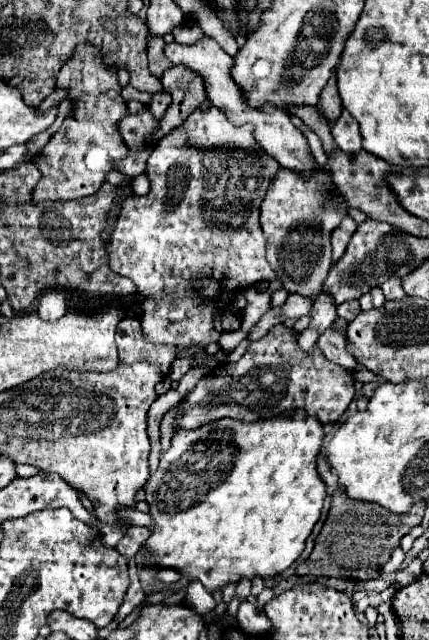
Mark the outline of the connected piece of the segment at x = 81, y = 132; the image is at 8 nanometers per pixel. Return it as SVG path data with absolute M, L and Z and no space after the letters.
M82 43L74 57L60 69L56 87L68 91L68 99L74 101L74 107L70 115L64 119L62 129L52 135L52 139L42 149L42 159L34 163L42 179L38 187L34 187L32 199L36 203L40 201L68 201L68 199L80 199L86 195L94 195L100 185L104 183L104 177L108 171L94 173L84 163L84 153L88 151L88 145L100 145L108 149L108 157L124 157L128 153L128 147L124 145L120 133L118 133L118 121L126 115L126 103L120 97L120 83L114 69L106 69L102 59L98 57L100 49L96 49L90 43Z

